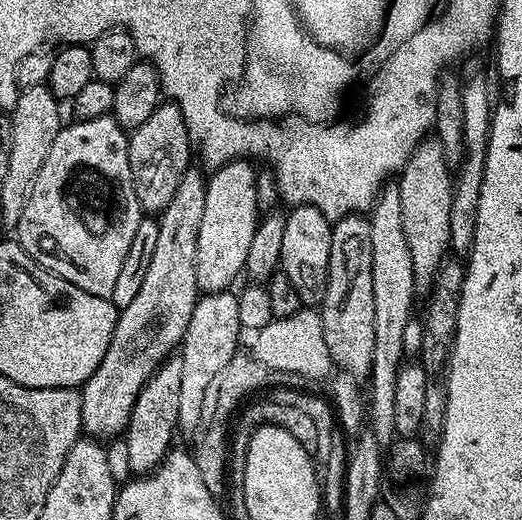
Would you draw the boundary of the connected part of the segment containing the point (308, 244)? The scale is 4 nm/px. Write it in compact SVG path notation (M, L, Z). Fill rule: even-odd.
M300 204L291 207L286 212L286 225L284 226L284 243L280 249L281 272L292 278L292 286L296 286L296 294L300 294L303 305L321 305L326 287L328 286L328 258L332 254L332 222L320 212L315 204Z

